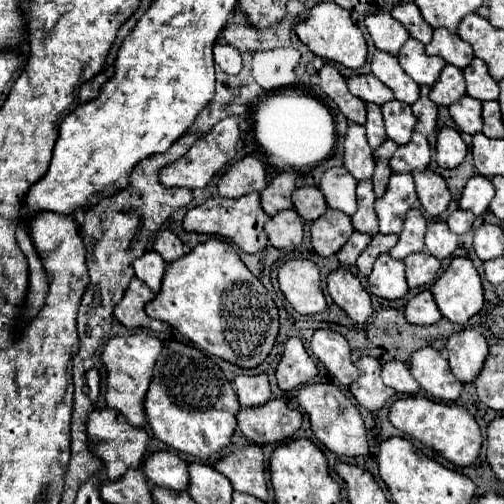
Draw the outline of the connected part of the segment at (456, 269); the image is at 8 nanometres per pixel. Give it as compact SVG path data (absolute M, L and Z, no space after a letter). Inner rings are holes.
M454 258L430 292L442 316L456 324L468 322L484 304L482 280L468 258Z

